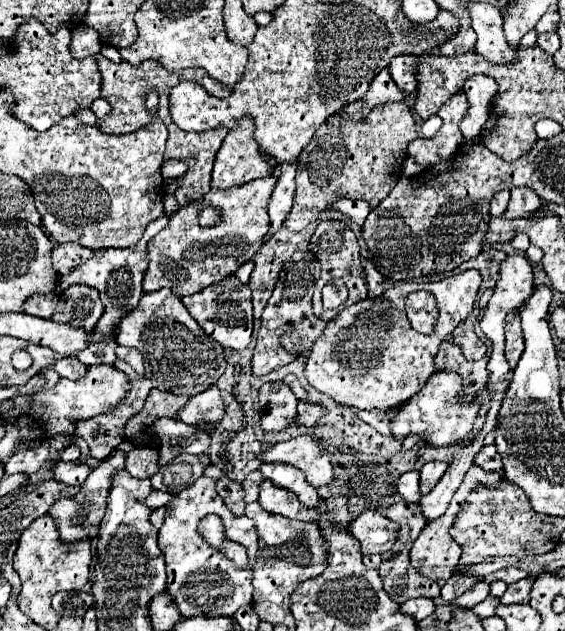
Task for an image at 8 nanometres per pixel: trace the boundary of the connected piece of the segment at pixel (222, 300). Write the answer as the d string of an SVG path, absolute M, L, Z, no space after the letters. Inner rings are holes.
M234 275L226 277L222 283L214 287L206 287L198 295L188 295L182 299L188 313L200 323L200 327L218 341L222 347L230 347L234 351L242 351L250 345L252 339L252 291L248 285L242 285Z

